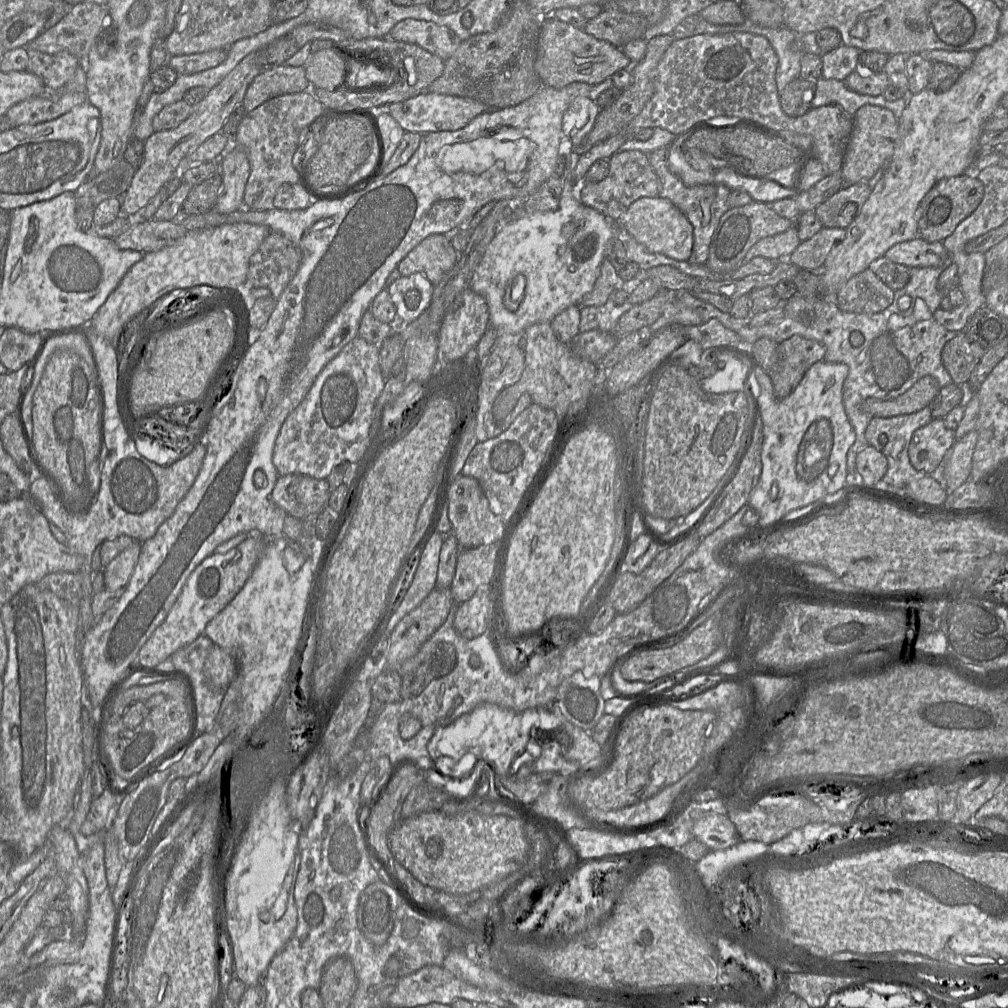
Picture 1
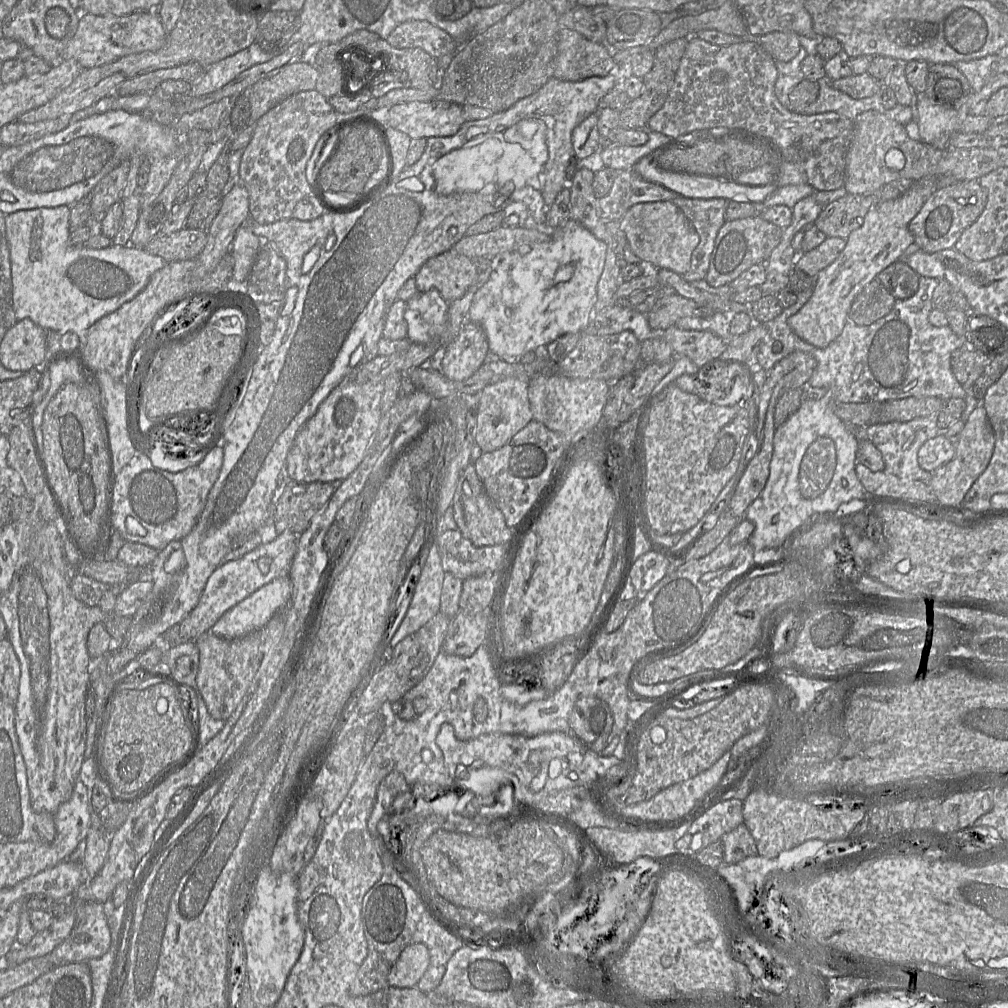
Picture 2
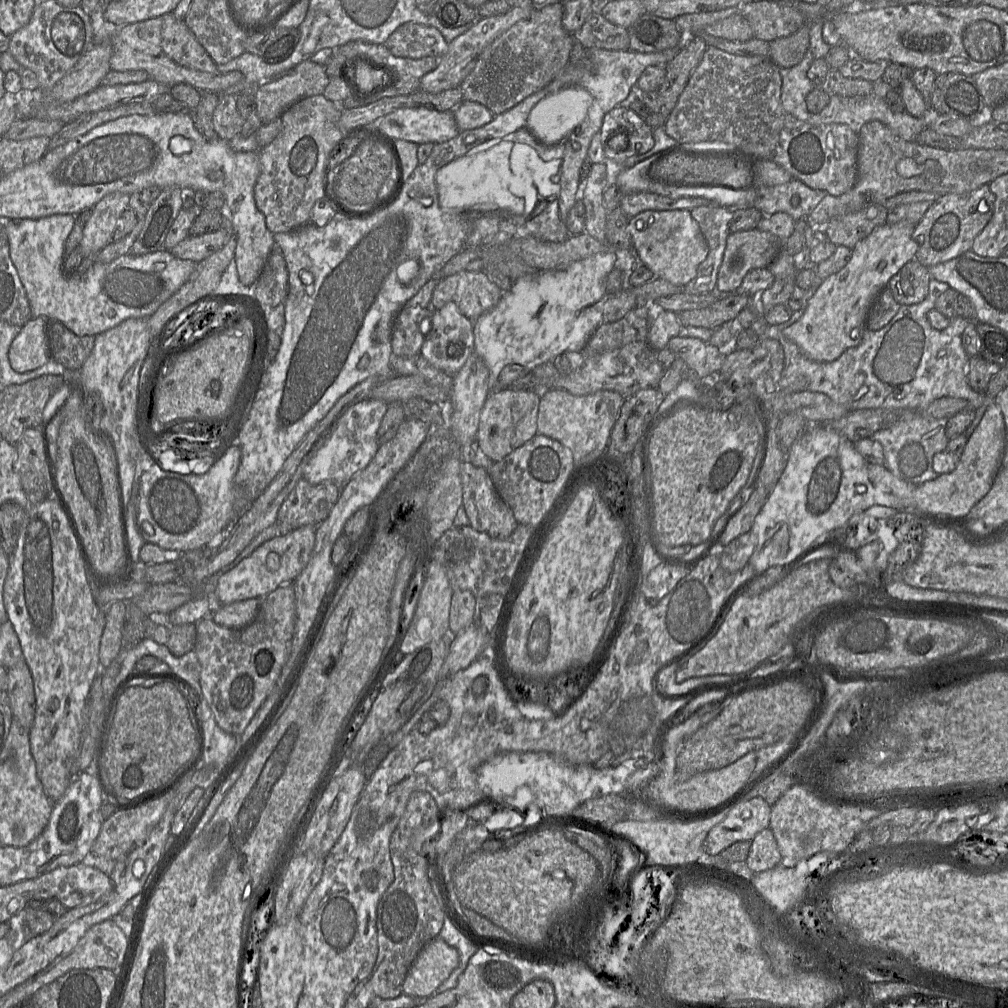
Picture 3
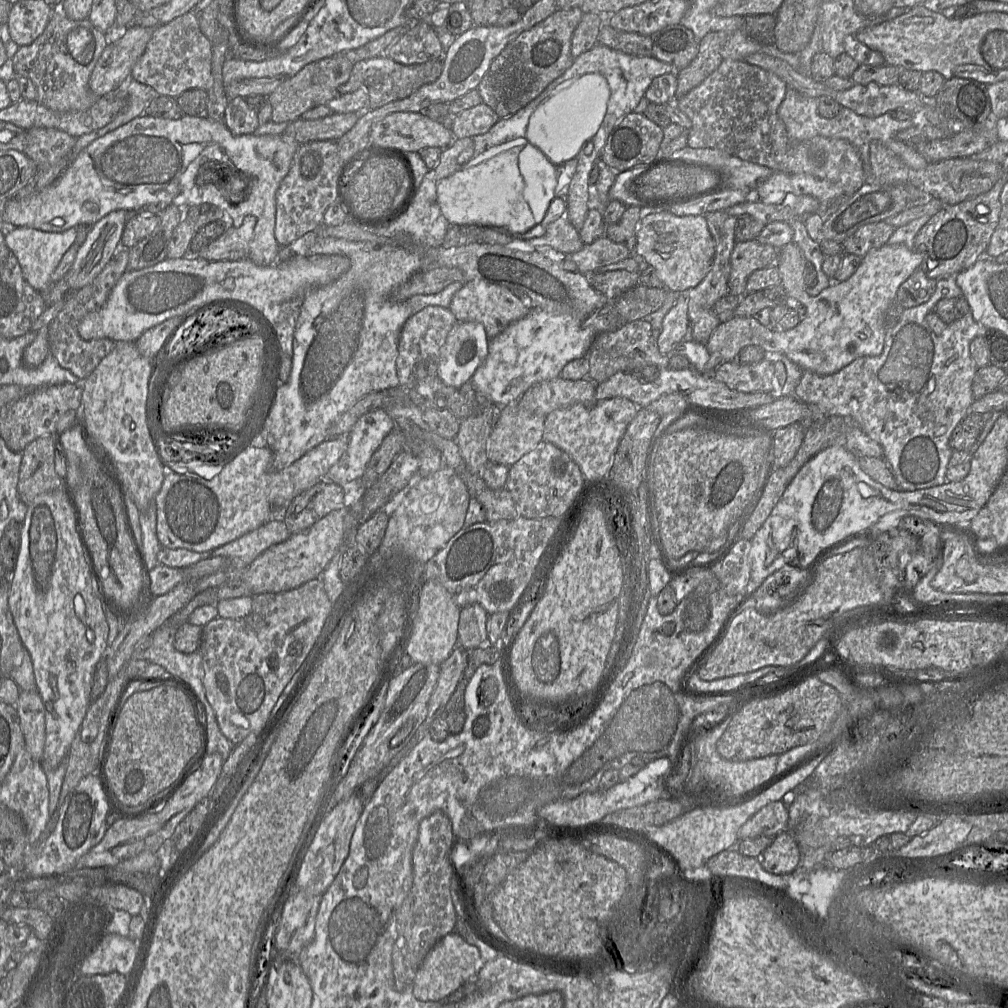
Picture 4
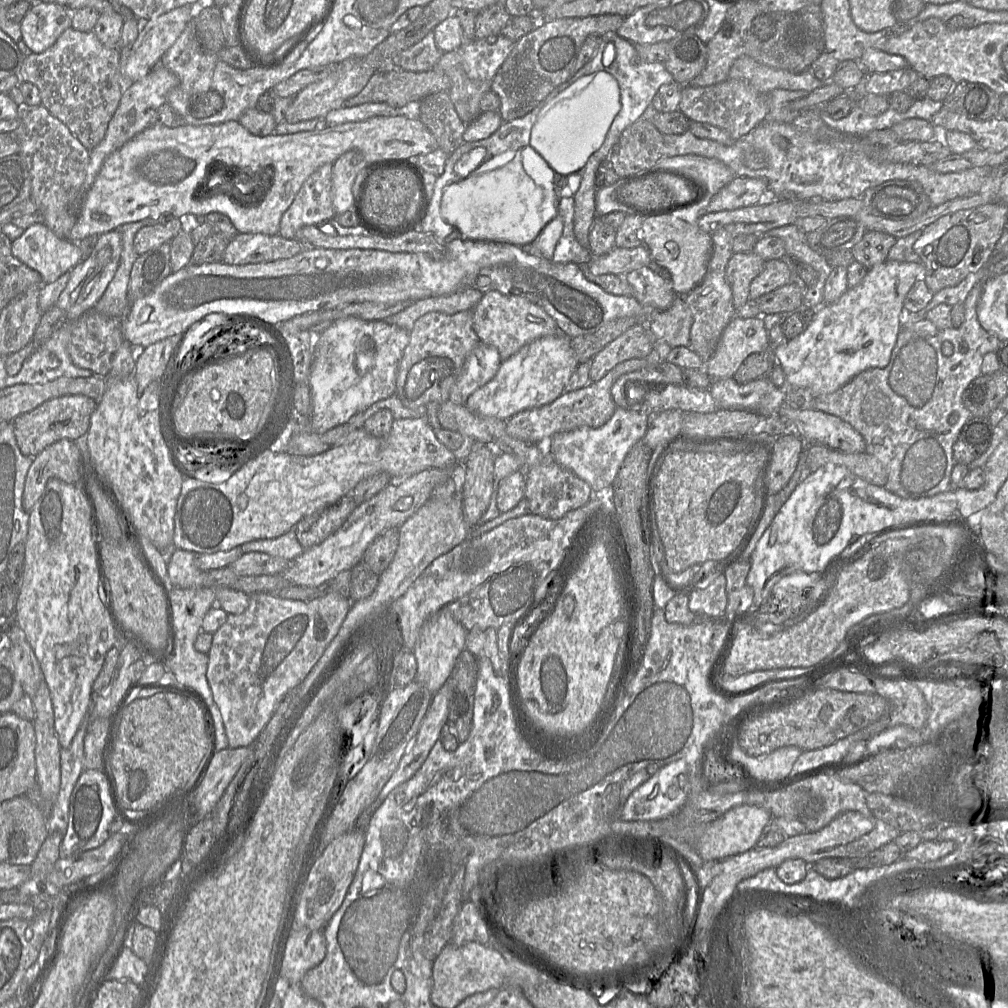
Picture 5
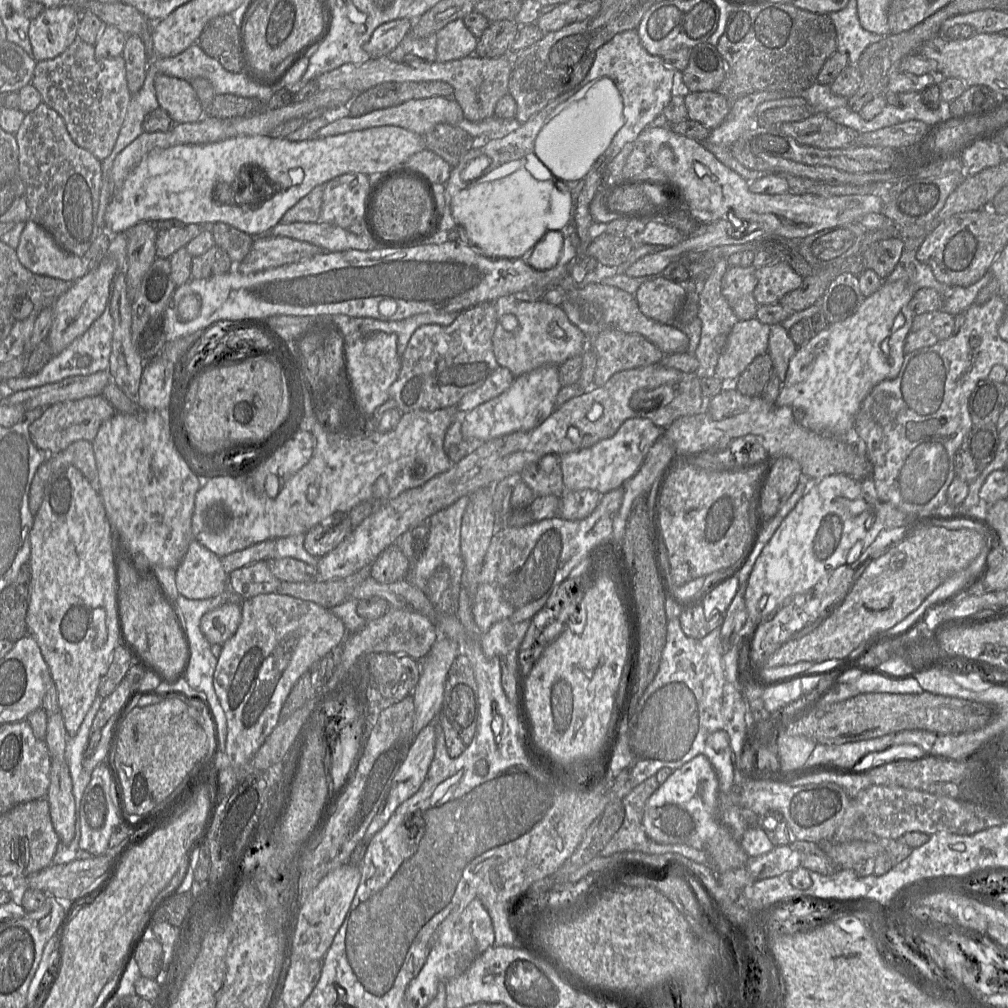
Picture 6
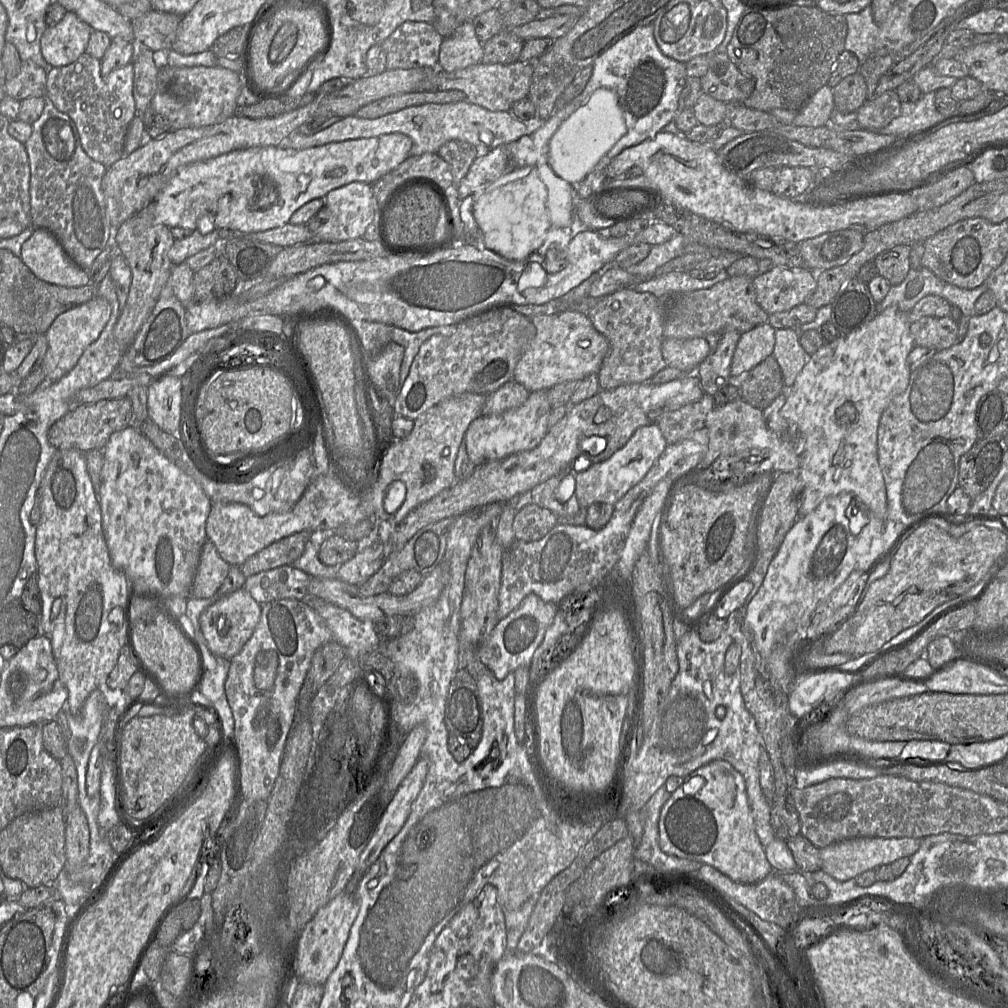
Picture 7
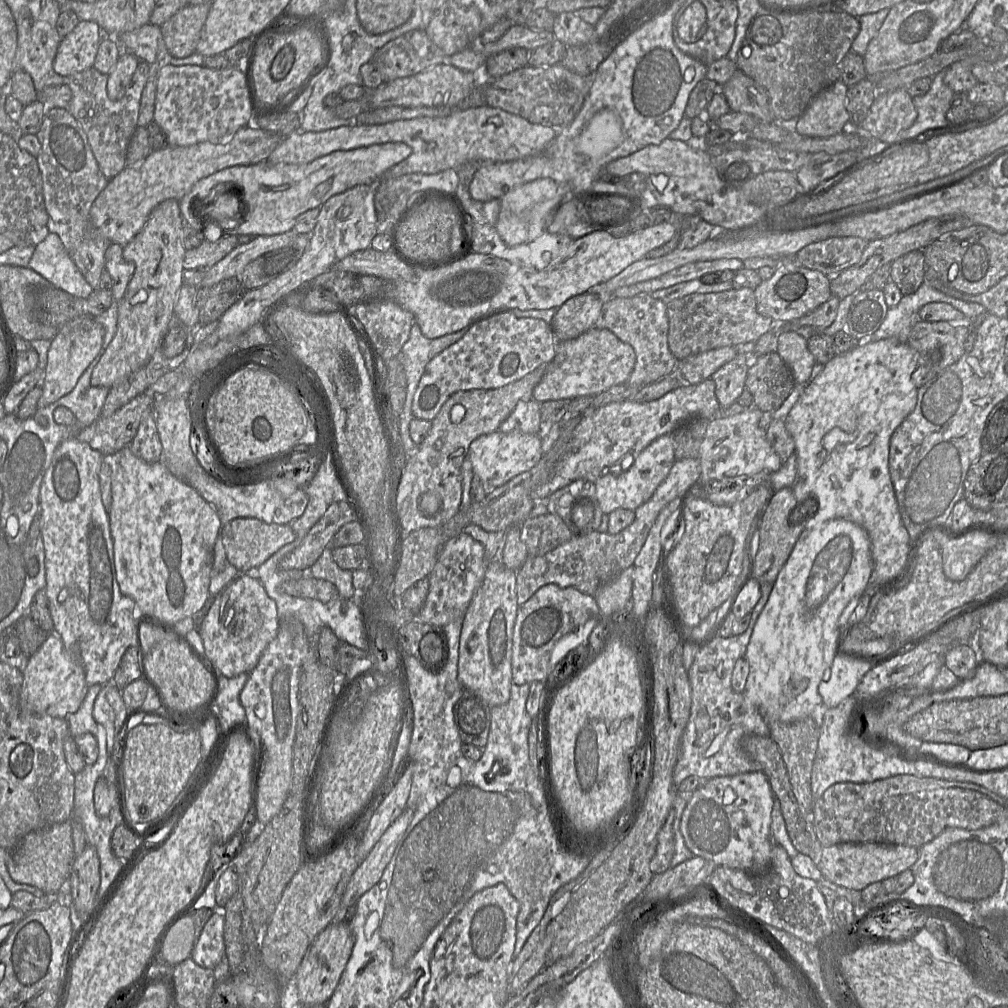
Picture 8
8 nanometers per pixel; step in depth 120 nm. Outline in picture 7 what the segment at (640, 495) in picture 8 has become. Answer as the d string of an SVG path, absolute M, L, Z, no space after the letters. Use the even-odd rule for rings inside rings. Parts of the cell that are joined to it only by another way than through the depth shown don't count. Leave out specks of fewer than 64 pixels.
M657 424L638 428L626 445L615 452L610 458L602 462L593 463L587 469L575 473L574 494L580 506L587 508L594 503L614 505L645 477L667 445Z

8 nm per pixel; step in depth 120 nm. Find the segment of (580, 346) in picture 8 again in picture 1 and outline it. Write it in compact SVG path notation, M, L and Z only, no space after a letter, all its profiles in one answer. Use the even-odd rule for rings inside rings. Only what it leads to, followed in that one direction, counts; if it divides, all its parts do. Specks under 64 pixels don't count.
M433 234L421 241L399 262L396 272L401 276L420 273L436 286L453 269L457 261L458 253L448 235Z

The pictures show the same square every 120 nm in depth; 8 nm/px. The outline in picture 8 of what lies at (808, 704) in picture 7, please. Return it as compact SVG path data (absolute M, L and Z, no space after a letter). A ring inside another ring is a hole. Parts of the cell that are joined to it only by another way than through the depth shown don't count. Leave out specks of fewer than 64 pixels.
M838 652L829 679L822 681L818 688L825 710L834 708L853 696L864 675L875 664L881 663L884 662L877 657L858 653L849 656Z

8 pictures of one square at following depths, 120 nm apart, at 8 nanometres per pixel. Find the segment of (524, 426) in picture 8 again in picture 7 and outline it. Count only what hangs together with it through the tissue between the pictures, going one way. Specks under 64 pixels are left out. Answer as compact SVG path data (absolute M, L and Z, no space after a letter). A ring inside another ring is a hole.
M515 380L503 384L487 395L482 414L498 415L521 406L528 398L529 391Z

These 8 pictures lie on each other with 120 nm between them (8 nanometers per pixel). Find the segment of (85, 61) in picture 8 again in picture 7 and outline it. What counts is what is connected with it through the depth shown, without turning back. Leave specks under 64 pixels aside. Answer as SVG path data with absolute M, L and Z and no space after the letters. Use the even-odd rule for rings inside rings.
M68 12L54 26L48 26L40 40L41 53L52 67L66 66L86 52L91 26Z

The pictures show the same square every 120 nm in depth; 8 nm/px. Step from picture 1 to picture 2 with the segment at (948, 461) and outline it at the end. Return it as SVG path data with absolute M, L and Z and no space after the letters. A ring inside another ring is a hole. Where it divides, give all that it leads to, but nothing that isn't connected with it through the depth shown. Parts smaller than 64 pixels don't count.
M978 400L978 405L970 414L960 439L955 445L956 452L952 460L930 472L932 478L928 485L937 500L930 500L940 506L954 510L965 510L962 501L978 477L987 468L995 446L995 435L983 407L983 400Z

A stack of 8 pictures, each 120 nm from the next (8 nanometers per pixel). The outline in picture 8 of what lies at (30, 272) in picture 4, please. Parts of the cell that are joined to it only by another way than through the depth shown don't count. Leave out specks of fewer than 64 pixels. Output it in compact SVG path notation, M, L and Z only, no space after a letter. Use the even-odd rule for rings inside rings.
M49 233L35 246L28 267L44 277L53 287L72 296L87 298L93 291L55 233Z

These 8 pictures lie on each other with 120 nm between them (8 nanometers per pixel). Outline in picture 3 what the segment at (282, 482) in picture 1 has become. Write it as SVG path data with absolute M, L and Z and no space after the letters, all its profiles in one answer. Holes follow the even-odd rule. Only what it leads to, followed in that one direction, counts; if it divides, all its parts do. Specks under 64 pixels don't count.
M300 479L281 504L276 524L281 534L307 525L319 525L336 504L340 486L335 482L310 483Z

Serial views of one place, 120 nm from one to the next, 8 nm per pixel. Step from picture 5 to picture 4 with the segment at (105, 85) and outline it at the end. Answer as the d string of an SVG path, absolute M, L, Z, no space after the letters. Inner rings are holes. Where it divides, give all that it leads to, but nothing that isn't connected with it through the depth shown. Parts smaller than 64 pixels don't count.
M53 6L54 11L44 32L30 45L21 46L12 57L15 71L33 81L37 90L37 101L45 107L62 112L84 111L89 109L97 100L89 87L91 73L101 57L107 42L104 33L98 30L90 20L72 20L68 18L60 6Z

